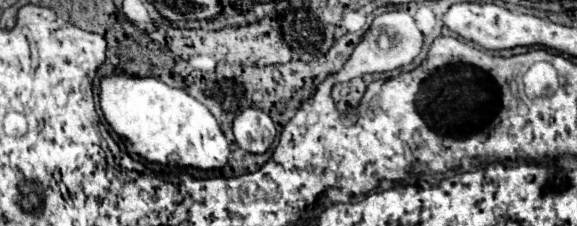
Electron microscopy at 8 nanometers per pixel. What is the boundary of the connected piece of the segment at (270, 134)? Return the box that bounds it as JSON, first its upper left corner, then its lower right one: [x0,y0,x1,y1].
[234,108,276,154]

